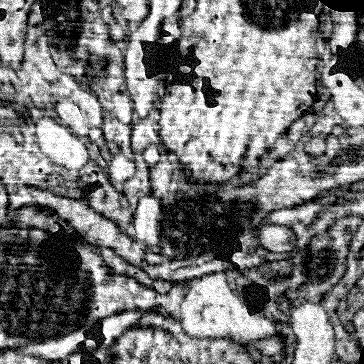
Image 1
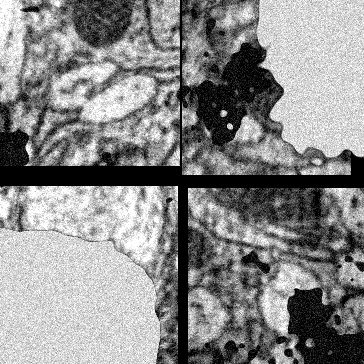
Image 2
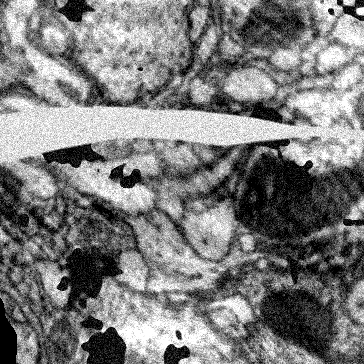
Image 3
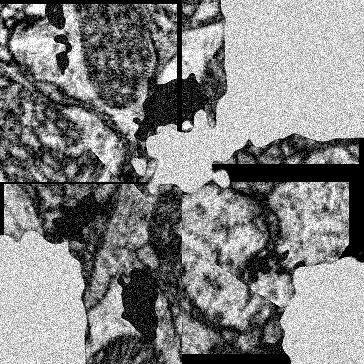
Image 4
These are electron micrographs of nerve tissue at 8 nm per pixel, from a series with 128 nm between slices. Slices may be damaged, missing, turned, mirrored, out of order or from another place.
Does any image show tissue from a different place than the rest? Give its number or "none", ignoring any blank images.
4

